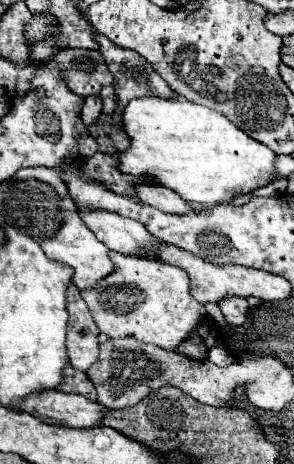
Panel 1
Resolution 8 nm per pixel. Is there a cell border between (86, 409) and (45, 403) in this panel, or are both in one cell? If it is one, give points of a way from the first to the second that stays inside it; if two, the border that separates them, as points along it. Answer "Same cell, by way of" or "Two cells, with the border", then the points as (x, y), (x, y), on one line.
Same cell, by way of (86, 408), (55, 395)

